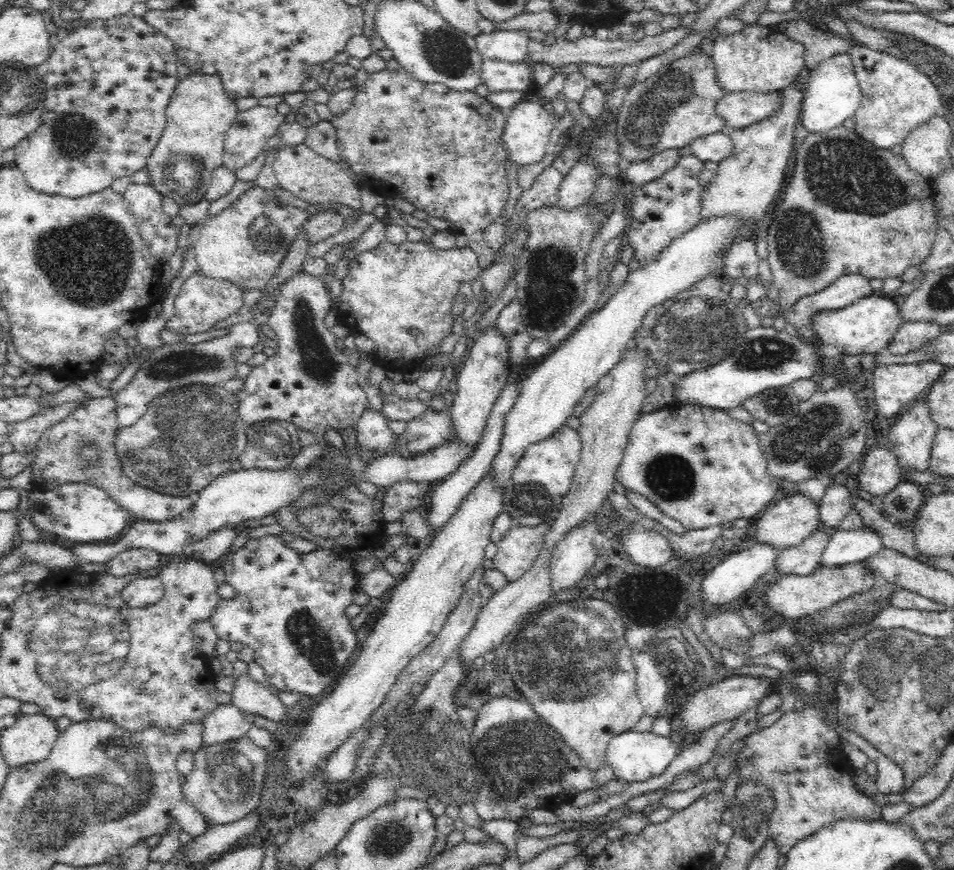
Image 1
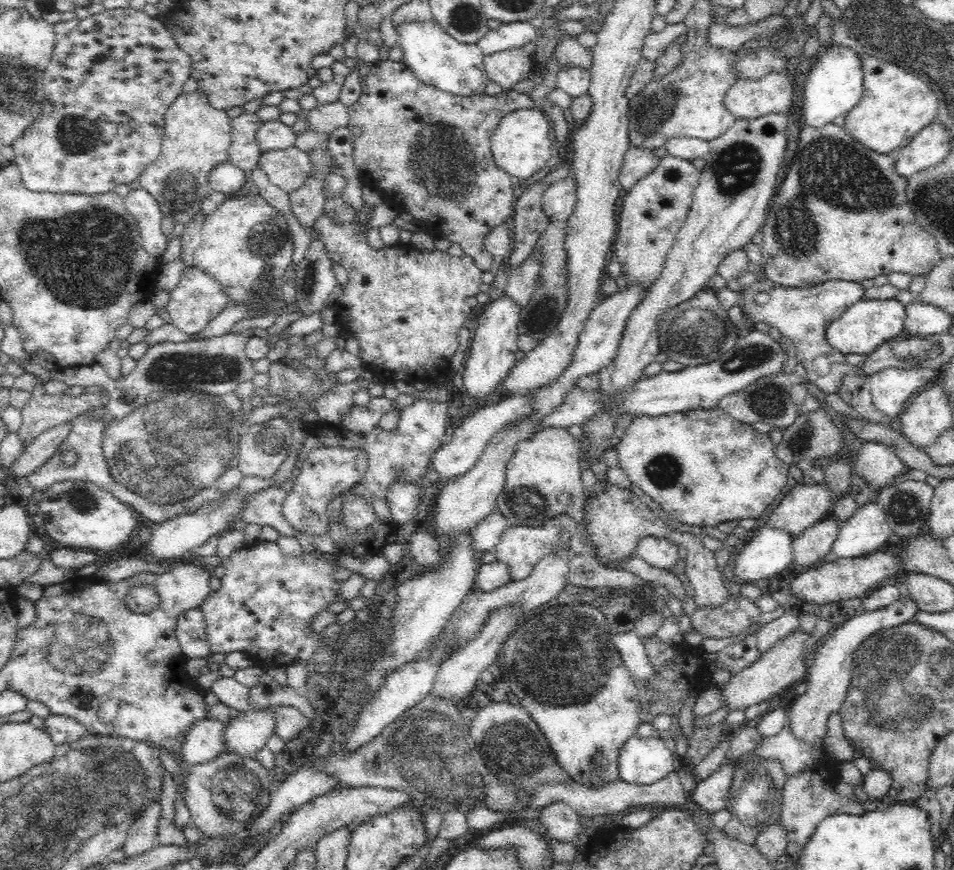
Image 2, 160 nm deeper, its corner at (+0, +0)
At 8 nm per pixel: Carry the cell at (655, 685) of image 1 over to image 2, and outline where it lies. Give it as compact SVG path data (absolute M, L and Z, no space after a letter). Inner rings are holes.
M633 630L620 632L613 635L613 642L618 650L618 655L626 668L637 678L646 679L652 672L652 665L646 657L640 637Z

